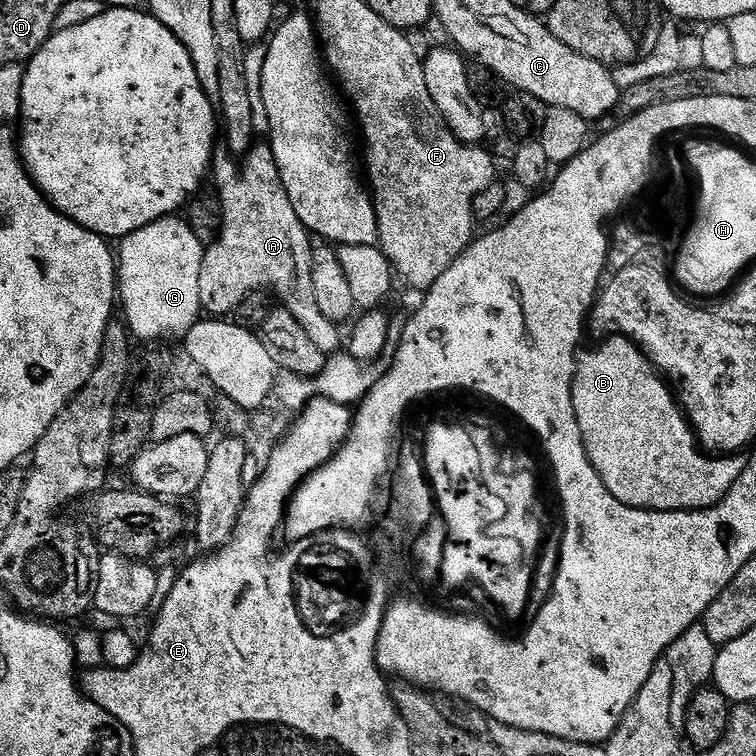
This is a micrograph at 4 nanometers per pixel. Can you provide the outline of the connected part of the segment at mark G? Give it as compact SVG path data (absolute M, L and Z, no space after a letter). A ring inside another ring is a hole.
M175 215L163 216L161 220L134 230L129 236L123 237L119 244L118 300L121 305L124 303L123 319L129 333L140 342L172 342L175 336L187 337L202 312L198 278L202 278L202 262L206 251L206 245L198 242L187 219L177 218Z

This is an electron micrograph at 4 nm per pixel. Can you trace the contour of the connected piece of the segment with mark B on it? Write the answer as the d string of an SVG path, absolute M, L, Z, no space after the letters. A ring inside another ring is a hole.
M623 334L612 335L616 336L610 337L605 344L598 345L593 352L581 351L576 357L576 373L572 375L574 414L578 418L578 430L582 434L582 442L586 446L586 454L588 461L592 464L592 469L598 474L598 478L602 478L606 490L610 490L610 494L614 494L618 502L631 508L645 508L648 512L703 512L706 508L712 508L726 498L734 482L738 482L738 478L744 473L745 457L740 454L720 454L713 458L711 455L702 454L698 447L696 434L692 431L692 425L688 423L673 389L663 384L665 381L658 375L657 369L642 351L640 345Z

